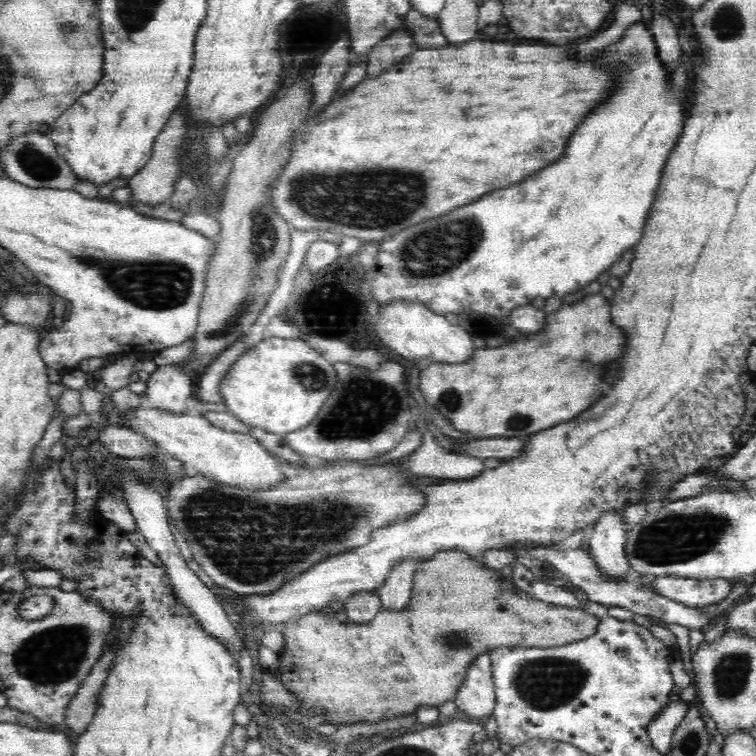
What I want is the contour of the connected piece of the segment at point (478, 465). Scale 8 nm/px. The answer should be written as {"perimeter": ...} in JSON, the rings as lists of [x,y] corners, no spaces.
{"perimeter":[[[425,428],[422,446],[410,454],[410,472],[418,476],[435,476],[438,480],[462,481],[484,472],[484,461],[459,453],[448,453],[436,445],[432,433]]]}

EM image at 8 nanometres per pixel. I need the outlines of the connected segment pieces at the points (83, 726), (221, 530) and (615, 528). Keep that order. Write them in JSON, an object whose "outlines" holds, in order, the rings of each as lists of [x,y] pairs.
{"outlines":[[[[111,652],[104,654],[99,661],[92,667],[86,680],[78,689],[77,696],[74,696],[73,702],[68,706],[66,712],[66,726],[72,732],[71,736],[75,739],[88,728],[95,714],[95,703],[98,700],[99,690],[102,689],[103,682],[107,676],[107,670],[111,667]]],[[[343,458],[342,462],[334,462],[334,466],[312,470],[298,468],[298,474],[288,476],[286,482],[280,481],[266,490],[243,490],[239,486],[222,485],[204,473],[196,473],[192,478],[172,484],[168,498],[164,500],[168,500],[168,512],[174,522],[186,534],[194,560],[216,585],[239,595],[264,594],[285,586],[284,582],[322,558],[361,547],[370,540],[373,530],[424,510],[429,500],[427,492],[422,494],[418,486],[412,486],[412,480],[414,478],[400,474],[392,464],[366,468],[354,460]]],[[[610,510],[602,514],[590,530],[592,536],[586,547],[596,567],[608,580],[625,580],[631,576],[625,548],[629,529],[623,519],[623,510]]]]}

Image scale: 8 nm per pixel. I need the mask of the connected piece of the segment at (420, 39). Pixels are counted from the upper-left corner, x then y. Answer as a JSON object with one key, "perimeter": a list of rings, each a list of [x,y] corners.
{"perimeter":[[[412,9],[404,17],[404,24],[413,38],[414,48],[438,48],[448,44],[440,21],[436,18],[424,17]]]}

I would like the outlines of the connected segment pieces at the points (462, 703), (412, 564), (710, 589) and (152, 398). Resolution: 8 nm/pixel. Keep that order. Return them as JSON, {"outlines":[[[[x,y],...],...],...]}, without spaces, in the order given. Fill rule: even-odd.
{"outlines":[[[[489,654],[478,656],[454,700],[457,714],[486,721],[493,714],[496,706],[496,694],[491,673],[491,658]]],[[[412,560],[403,561],[388,572],[386,582],[378,592],[383,608],[403,609],[407,604],[411,594],[411,578],[418,563]]],[[[662,576],[650,579],[652,587],[687,607],[704,607],[720,603],[728,596],[734,583],[724,578],[698,580],[684,576]]],[[[179,363],[162,365],[145,380],[146,391],[141,394],[144,408],[169,409],[174,413],[186,413],[186,400],[192,396],[196,379],[179,367]]]]}

